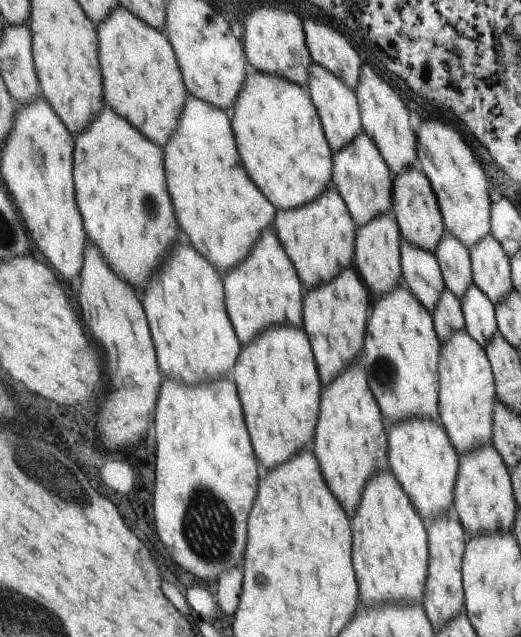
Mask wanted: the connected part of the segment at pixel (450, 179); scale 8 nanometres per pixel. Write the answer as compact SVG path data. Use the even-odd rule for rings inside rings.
M439 120L421 121L418 136L419 170L430 181L442 212L447 230L465 246L471 248L485 240L490 232L489 200L483 170L461 136Z

